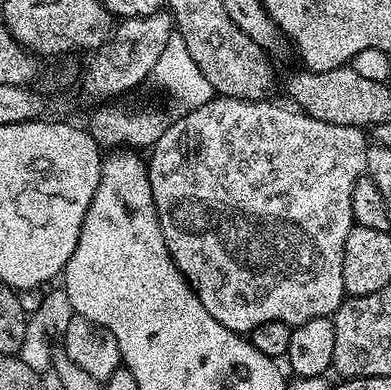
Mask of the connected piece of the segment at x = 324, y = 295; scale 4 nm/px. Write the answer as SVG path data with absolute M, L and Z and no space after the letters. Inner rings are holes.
M214 95L203 106L190 108L181 114L174 124L172 121L166 127L163 138L159 138L159 142L153 145L147 156L151 194L155 198L159 226L175 266L193 287L193 293L197 295L199 302L203 302L203 310L207 310L207 314L211 314L211 318L215 318L215 322L223 326L228 326L229 320L233 320L230 330L242 334L253 331L249 324L258 328L263 322L278 320L296 326L310 322L313 318L332 317L342 300L346 299L347 293L343 286L343 242L347 242L347 234L355 227L351 190L355 190L355 182L360 176L366 175L367 150L370 145L366 133L355 126L335 126L331 122L319 122L319 118L311 118L306 112L269 103L268 99L236 100L235 97ZM233 292L241 292L241 296L249 296L249 292L253 292L253 300L258 302L253 304L253 300L241 300L241 304L233 304L233 308L237 308L237 316L225 316L225 308L229 308L225 300L229 300ZM249 304L253 304L256 315L245 316L245 312L249 312Z

